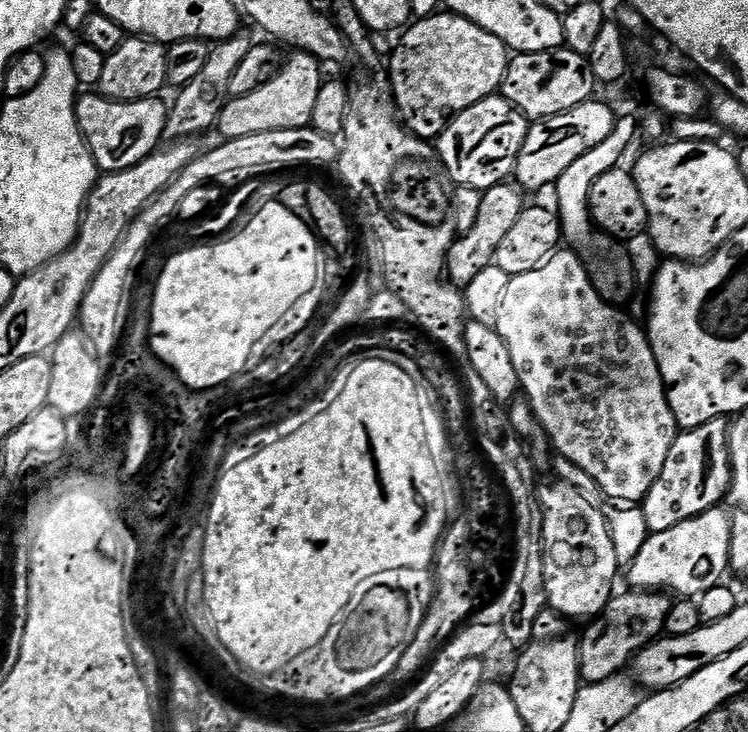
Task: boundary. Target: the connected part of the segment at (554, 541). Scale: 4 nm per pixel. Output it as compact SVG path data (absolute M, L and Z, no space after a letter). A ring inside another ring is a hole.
M549 480L549 484L541 483L538 488L544 515L544 585L548 608L572 622L591 622L612 600L616 571L621 571L622 565L618 562L618 554L614 554L608 523L599 507L582 498L582 494L566 481Z

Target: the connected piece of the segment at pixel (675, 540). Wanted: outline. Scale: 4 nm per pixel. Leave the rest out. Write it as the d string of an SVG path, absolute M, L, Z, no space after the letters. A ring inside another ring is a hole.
M717 506L690 518L686 522L678 522L678 526L670 526L670 530L653 532L647 542L638 550L638 558L627 565L628 580L636 590L668 590L673 588L680 598L699 598L703 592L710 590L715 584L725 579L724 571L730 568L730 550L732 549L732 518L723 507Z

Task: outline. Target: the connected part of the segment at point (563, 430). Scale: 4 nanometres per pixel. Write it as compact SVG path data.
M572 250L564 251L553 252L545 264L538 266L538 270L530 270L530 274L518 274L511 277L505 293L501 296L501 304L498 306L494 327L496 333L502 338L502 342L506 342L506 350L510 350L510 358L514 361L514 370L520 379L523 395L534 410L540 427L547 433L551 447L559 455L570 458L570 462L574 462L574 466L582 466L582 470L586 470L586 474L590 474L590 478L594 478L594 482L598 482L598 486L607 499L632 506L643 501L650 486L654 486L654 478L658 478L658 474L662 474L666 454L670 454L670 446L674 446L674 438L678 435L678 425L670 410L670 402L664 389L664 379L658 370L658 362L654 358L654 350L648 341L647 331L641 325L639 328L617 305L607 304L601 298L598 289L592 285L586 264L576 257L579 255Z

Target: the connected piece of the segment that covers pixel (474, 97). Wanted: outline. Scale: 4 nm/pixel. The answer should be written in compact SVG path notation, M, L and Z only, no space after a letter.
M447 10L437 11L435 16L425 16L409 23L403 29L404 37L392 52L390 79L396 110L405 128L429 142L435 141L446 126L462 110L482 102L488 96L499 93L500 83L508 69L510 50L490 30L482 30L474 22Z

